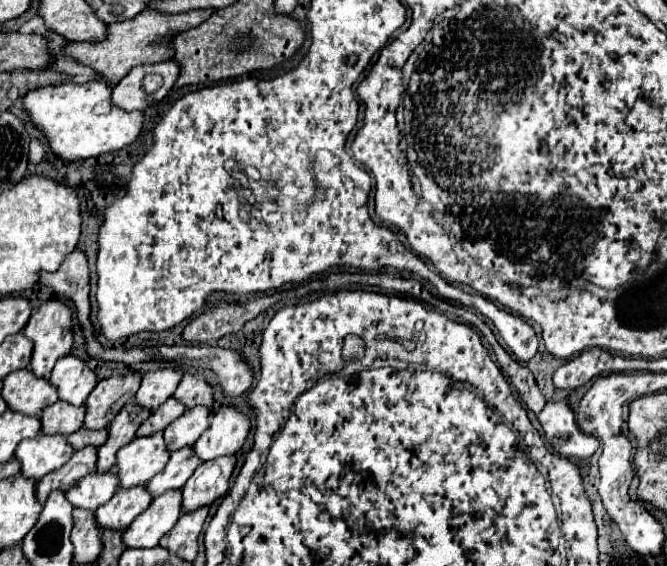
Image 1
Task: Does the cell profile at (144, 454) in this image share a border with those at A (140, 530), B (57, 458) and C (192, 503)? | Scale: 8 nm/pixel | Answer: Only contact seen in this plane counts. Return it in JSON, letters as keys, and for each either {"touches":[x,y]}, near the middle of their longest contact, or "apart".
{"A":"apart","B":"apart","C":"apart"}

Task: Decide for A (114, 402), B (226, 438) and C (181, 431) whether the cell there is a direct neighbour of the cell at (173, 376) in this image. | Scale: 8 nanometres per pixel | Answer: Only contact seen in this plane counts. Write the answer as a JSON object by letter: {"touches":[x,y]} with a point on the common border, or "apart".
{"A":{"touches":[138,388]},"B":"apart","C":"apart"}

